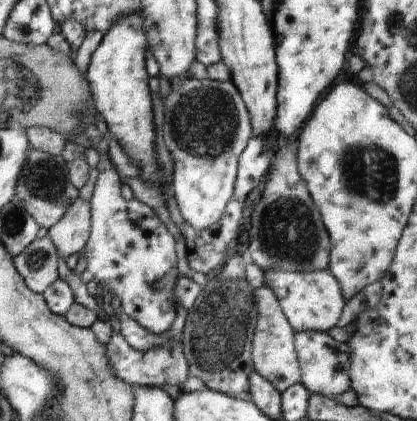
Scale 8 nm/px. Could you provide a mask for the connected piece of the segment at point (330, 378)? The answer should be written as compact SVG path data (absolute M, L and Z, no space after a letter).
M301 330L296 334L296 350L299 354L300 370L302 377L300 382L313 394L336 399L343 392L351 389L349 376L349 352L347 344L336 341L329 333L311 332Z

